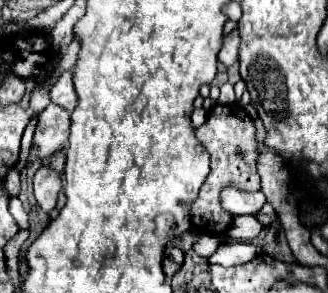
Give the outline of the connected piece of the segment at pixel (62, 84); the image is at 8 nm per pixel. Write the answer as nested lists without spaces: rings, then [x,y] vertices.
[[[64,72],[50,90],[50,102],[72,112],[76,108],[76,100],[78,98],[76,98],[74,84],[72,84],[72,72]]]

